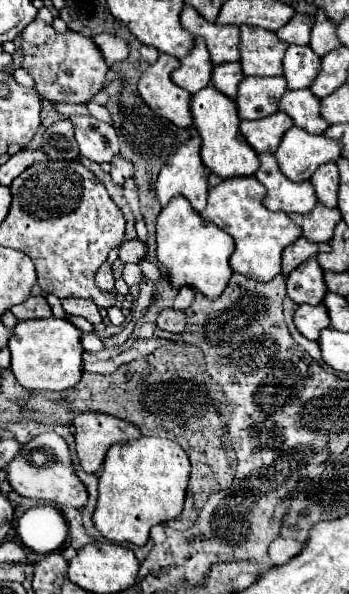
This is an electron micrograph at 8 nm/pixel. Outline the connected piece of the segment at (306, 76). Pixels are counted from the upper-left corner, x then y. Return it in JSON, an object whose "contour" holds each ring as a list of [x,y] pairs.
{"contour":[[[289,45],[283,57],[283,77],[287,79],[287,89],[305,89],[311,85],[319,71],[319,57],[301,45]]]}

